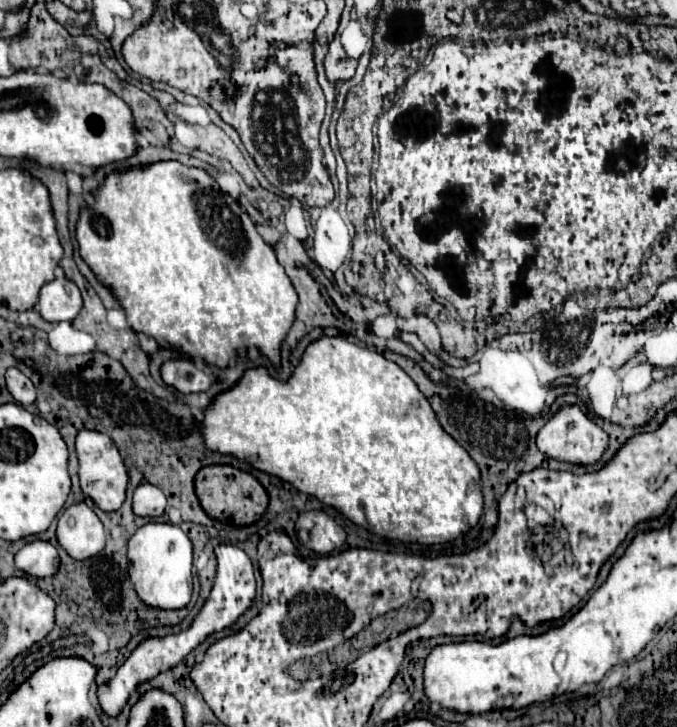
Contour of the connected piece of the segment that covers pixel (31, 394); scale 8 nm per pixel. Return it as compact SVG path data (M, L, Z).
M7 369L5 373L5 381L7 381L7 389L13 395L13 399L21 405L29 405L35 401L35 385L31 383L29 377L25 377L19 369Z

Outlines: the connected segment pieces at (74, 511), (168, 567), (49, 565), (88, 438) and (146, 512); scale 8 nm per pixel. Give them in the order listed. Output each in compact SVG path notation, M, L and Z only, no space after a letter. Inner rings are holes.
M75 503L57 523L57 541L73 559L89 559L105 547L105 529L91 507Z
M147 523L129 539L129 577L139 599L157 609L181 609L191 599L193 549L189 537L171 523Z
M31 541L15 553L15 565L33 577L51 577L59 569L59 553L47 541Z
M83 429L77 435L77 457L79 457L79 479L83 493L89 495L101 511L117 511L125 501L129 475L125 469L125 461L119 449L115 447L113 439L105 437L103 433Z
M143 483L133 493L133 511L141 517L159 517L163 515L167 499L163 491L151 483Z

